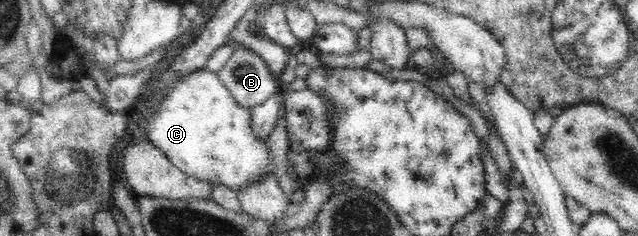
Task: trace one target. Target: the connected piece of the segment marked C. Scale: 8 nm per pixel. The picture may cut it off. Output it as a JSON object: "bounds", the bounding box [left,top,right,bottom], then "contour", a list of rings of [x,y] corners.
{"bounds":[144,68,271,191],"contour":[[[205,68],[186,74],[173,87],[165,88],[159,97],[159,110],[153,110],[151,120],[147,120],[144,137],[185,174],[237,191],[271,172],[267,138],[255,135],[251,109],[237,104],[217,73]]]}

